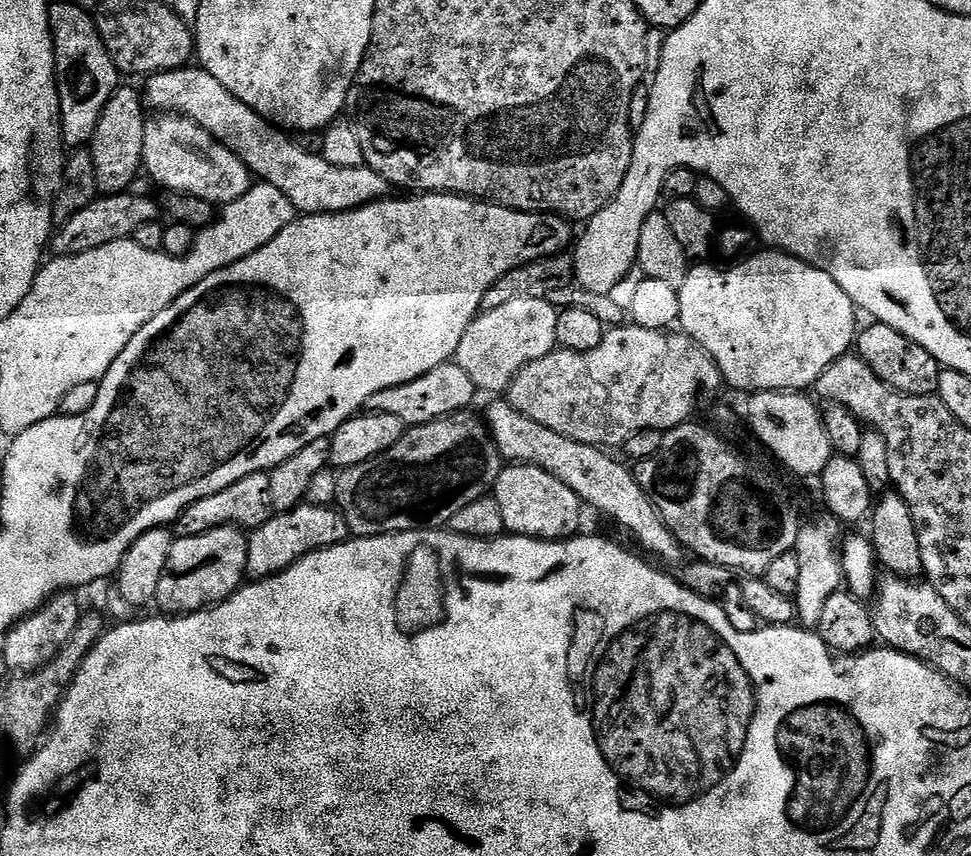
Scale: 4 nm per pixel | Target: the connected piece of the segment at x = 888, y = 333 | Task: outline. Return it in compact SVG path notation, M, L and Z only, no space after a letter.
M879 322L869 325L865 332L863 329L857 335L854 348L885 386L899 392L901 396L930 396L938 393L942 366L927 350L890 326Z

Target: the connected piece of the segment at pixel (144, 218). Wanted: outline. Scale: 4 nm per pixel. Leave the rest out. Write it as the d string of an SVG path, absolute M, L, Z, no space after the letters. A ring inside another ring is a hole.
M136 190L119 192L113 196L101 195L86 210L78 210L70 222L59 225L50 240L50 252L53 257L86 254L86 250L98 250L110 242L130 240L134 230L146 226L146 222L160 220L160 205L148 196L139 196Z

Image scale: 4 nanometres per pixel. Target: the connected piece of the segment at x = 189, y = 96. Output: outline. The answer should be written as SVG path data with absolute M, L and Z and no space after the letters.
M185 66L169 72L154 72L147 80L148 85L143 85L142 95L149 109L156 108L152 110L160 114L189 116L218 142L225 144L248 167L253 177L274 186L274 190L282 190L282 194L290 198L297 213L305 216L324 216L327 212L353 212L355 208L363 208L364 205L385 199L389 195L390 185L386 178L382 178L382 174L367 166L355 168L331 165L322 155L306 154L306 150L302 150L300 143L287 131L277 128L275 124L259 116L250 106L236 100L234 94L230 94L230 90L226 90L226 86L222 86L222 82L218 82L218 78L214 78L214 74L210 74L204 68Z

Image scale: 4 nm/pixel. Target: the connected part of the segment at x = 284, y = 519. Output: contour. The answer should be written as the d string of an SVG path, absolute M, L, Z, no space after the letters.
M302 503L289 512L273 514L262 526L251 529L246 554L247 575L253 581L277 576L312 552L345 544L349 539L348 523L339 508Z

